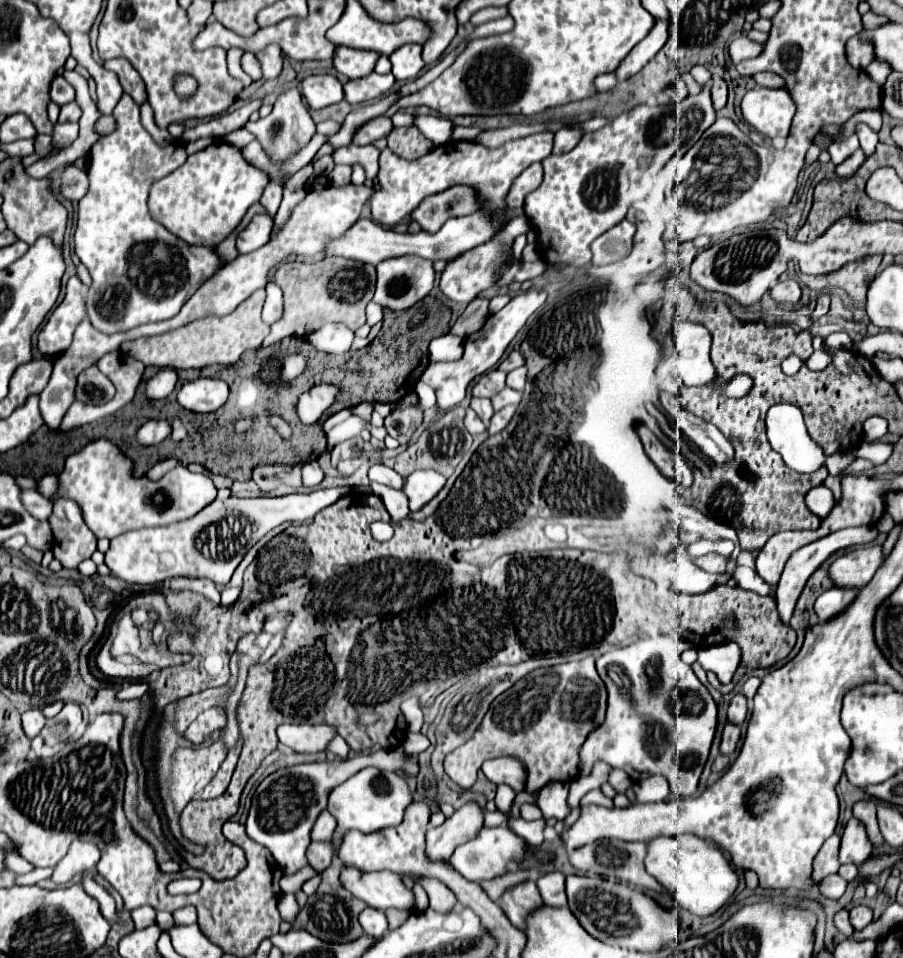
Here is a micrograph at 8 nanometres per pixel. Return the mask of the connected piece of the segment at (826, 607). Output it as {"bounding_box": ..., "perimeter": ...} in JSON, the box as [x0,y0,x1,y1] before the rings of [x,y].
{"bounding_box":[815,588,857,622],"perimeter":[[[831,588],[823,592],[815,602],[815,612],[821,622],[829,622],[843,612],[857,596],[857,590],[851,588]]]}

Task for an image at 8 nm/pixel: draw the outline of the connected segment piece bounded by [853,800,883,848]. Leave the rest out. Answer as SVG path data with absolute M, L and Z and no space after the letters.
M871 800L855 802L853 804L853 816L859 818L867 826L871 842L875 844L875 848L879 848L883 844L883 836L881 836L879 826L877 826L877 816L875 816L875 810L873 810L873 802Z

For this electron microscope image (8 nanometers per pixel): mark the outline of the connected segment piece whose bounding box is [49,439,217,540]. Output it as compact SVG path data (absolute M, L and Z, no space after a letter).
M104 439L93 440L83 450L69 456L65 460L65 468L57 476L57 480L59 480L57 492L49 500L51 502L55 502L57 498L75 500L85 510L85 522L91 528L91 532L97 538L109 538L109 540L123 532L129 532L129 530L139 530L145 526L167 526L171 522L187 520L187 518L195 516L201 508L211 504L217 496L217 488L209 476L193 474L185 466L175 466L157 482L151 482L149 478L135 478L131 459L113 442Z

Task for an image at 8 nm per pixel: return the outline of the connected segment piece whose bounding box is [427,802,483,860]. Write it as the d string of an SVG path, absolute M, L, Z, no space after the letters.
M467 802L439 828L427 832L427 856L431 860L449 860L453 850L475 838L483 828L483 810L477 802Z

